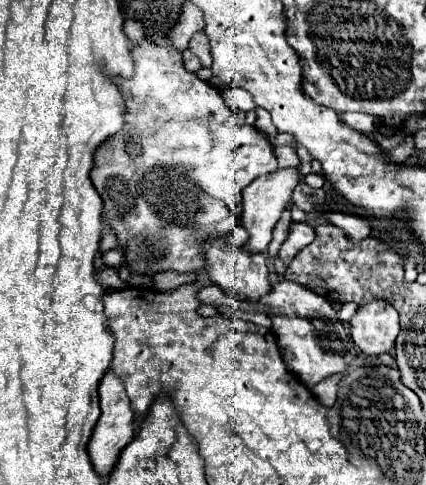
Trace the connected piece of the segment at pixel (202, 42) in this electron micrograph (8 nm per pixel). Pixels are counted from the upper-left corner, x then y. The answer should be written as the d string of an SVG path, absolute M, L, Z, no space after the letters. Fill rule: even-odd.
M195 32L193 34L193 42L189 40L189 48L195 52L195 56L201 60L201 66L209 68L211 66L211 54L209 54L209 40L205 36L205 32Z

